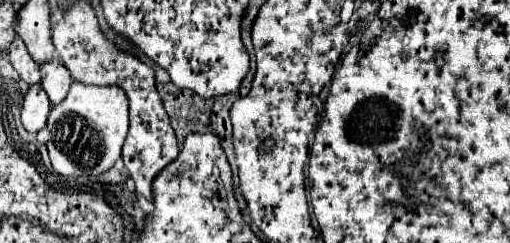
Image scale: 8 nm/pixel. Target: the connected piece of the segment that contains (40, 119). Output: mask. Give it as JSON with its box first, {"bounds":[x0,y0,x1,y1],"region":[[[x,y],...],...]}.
{"bounds":[22,85,50,133],"region":[[[32,85],[26,95],[24,95],[24,105],[22,105],[22,125],[28,133],[38,133],[46,127],[48,121],[48,111],[50,111],[50,101],[42,85]]]}

